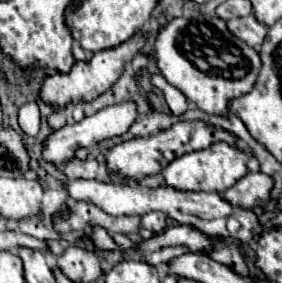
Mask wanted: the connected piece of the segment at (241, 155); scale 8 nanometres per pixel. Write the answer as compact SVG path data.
M219 141L207 149L187 153L187 155L171 161L161 173L163 173L165 185L175 185L175 189L223 193L223 189L231 187L235 181L239 181L247 173L247 155L241 149L237 149L225 141Z

